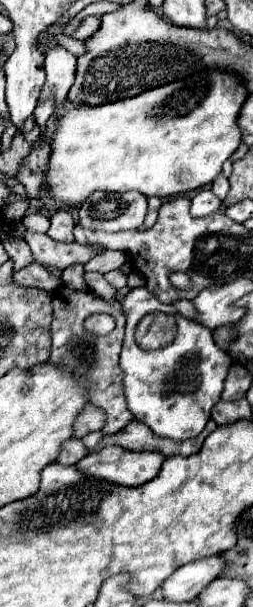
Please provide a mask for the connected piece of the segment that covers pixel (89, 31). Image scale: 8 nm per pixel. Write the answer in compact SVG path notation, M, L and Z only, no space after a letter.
M87 17L87 19L81 21L81 25L73 33L69 33L69 37L83 41L83 39L91 37L97 31L97 25L99 25L99 17Z

